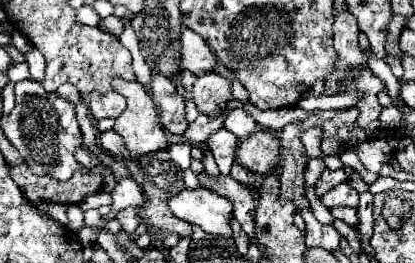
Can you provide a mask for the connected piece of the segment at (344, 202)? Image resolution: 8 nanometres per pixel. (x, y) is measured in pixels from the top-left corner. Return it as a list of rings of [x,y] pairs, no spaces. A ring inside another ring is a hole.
[[[342,182],[334,190],[328,190],[322,196],[322,204],[326,208],[332,208],[332,206],[352,206],[352,208],[358,208],[358,192],[348,182]]]

